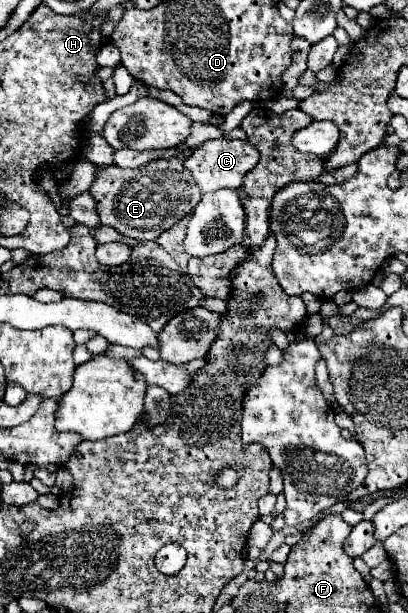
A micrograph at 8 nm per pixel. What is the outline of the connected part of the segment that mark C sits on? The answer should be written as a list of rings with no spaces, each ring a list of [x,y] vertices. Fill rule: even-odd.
[[[212,139],[202,143],[198,149],[194,149],[188,157],[184,167],[192,173],[200,193],[210,193],[218,189],[240,189],[244,175],[258,163],[260,153],[248,143],[248,141],[228,141],[228,139]]]

